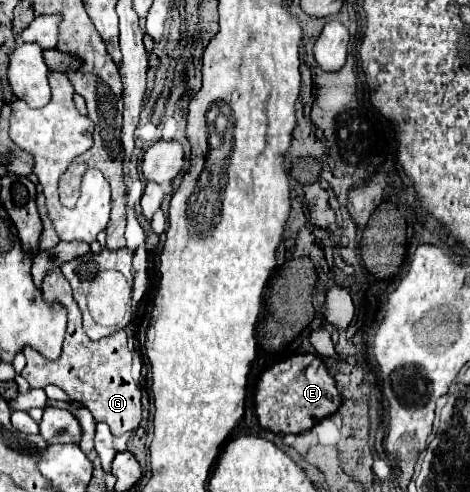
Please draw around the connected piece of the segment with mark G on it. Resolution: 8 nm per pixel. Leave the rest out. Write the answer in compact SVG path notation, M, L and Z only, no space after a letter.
M53 269L47 273L43 281L43 299L47 303L61 303L67 309L67 333L63 341L61 355L57 359L47 359L33 347L25 347L23 355L27 359L21 377L29 383L29 387L47 387L49 383L61 387L73 401L85 405L95 421L103 421L111 427L113 435L131 433L141 423L141 391L131 377L133 351L129 349L129 341L125 331L117 331L109 337L93 341L83 331L81 311L73 299L73 291L61 269Z

